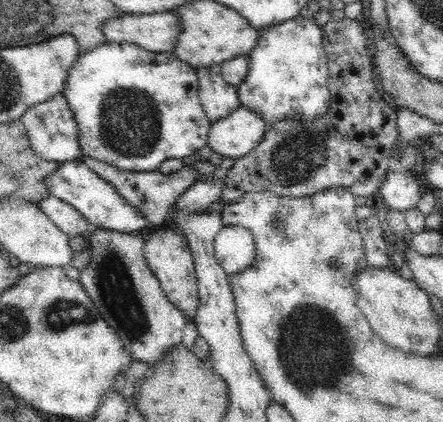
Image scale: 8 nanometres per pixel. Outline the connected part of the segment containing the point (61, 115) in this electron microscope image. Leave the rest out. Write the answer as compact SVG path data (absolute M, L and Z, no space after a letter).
M58 94L47 102L27 108L20 119L29 137L29 145L44 160L61 163L74 160L76 157L82 157L77 121L64 95Z

